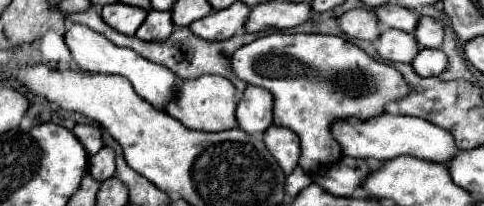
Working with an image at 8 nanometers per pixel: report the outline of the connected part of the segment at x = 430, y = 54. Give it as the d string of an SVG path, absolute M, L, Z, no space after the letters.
M421 50L413 60L413 68L419 76L439 76L447 66L449 60L443 50Z

